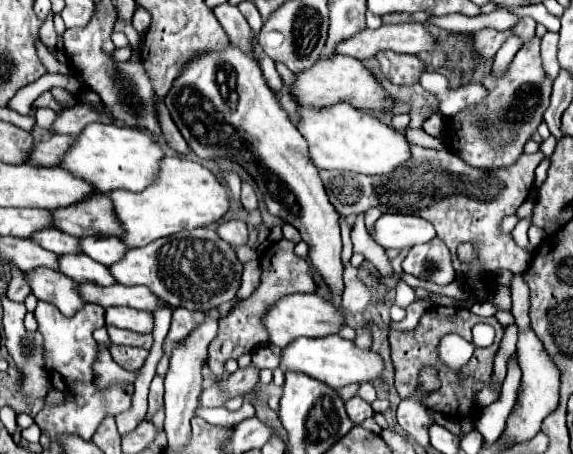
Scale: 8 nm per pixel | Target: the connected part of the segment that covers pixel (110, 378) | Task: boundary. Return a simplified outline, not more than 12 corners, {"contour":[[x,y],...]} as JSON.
{"contour":[[98,344],[93,363],[100,390],[113,384],[134,384],[138,372],[120,372],[110,350]]}

